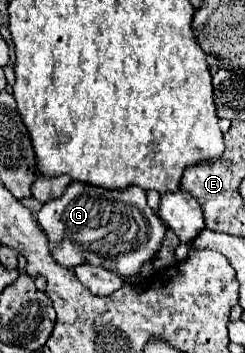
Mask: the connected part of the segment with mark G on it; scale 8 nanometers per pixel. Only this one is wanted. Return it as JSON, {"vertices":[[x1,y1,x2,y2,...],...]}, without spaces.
{"vertices":[[71,181,61,197,41,207,37,221,49,237,51,255,59,265,73,269,81,263,91,263,111,269,123,279,139,275,139,269,159,251,165,235,163,221,147,205,145,191,139,187,109,191]]}

